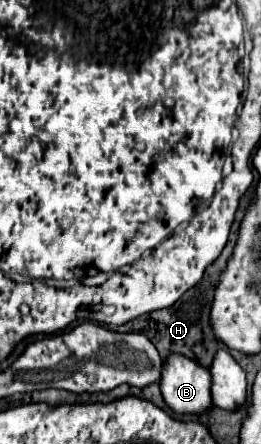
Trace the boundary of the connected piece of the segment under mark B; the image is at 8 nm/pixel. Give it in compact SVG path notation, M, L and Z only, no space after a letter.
M170 353L166 357L160 391L166 405L180 415L202 413L212 407L210 371L182 353Z

